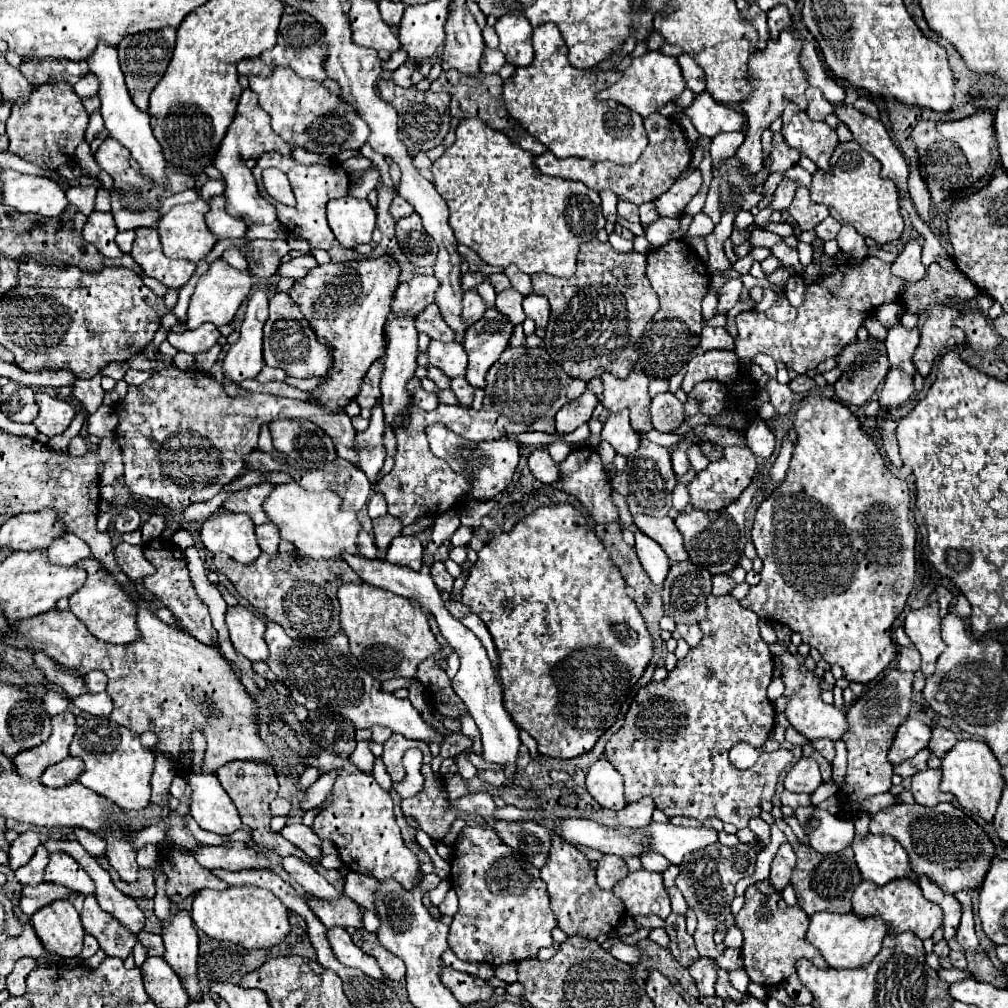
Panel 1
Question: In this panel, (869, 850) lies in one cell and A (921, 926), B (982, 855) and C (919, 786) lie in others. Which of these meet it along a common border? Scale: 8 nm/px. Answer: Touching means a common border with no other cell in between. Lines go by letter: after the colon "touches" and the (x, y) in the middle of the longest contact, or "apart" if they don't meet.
A: touches (887, 882)
B: touches (901, 845)
C: apart

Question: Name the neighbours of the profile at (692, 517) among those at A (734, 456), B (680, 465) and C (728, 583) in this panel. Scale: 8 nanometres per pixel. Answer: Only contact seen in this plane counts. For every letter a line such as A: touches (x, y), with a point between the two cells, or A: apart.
A: touches (709, 510)
B: apart
C: touches (720, 573)

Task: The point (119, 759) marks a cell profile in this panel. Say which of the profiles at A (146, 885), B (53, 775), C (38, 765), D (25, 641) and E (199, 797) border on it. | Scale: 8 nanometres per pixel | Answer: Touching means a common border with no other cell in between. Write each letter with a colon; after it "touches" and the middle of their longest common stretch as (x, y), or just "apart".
A: apart
B: touches (82, 762)
C: touches (71, 740)
D: touches (124, 726)
E: apart

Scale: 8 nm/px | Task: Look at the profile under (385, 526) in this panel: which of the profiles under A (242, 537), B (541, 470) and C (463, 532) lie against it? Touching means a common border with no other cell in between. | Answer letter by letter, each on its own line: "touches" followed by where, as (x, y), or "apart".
A: apart
B: apart
C: apart

